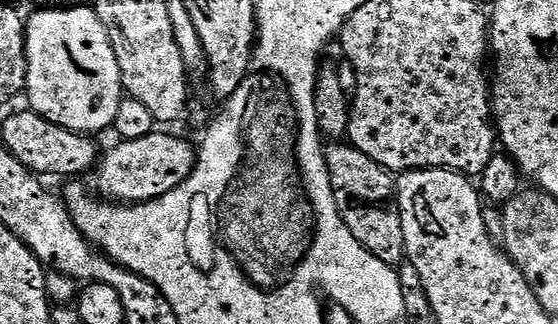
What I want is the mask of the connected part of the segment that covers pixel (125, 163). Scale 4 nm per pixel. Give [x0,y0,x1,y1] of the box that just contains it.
[99,130,198,205]

